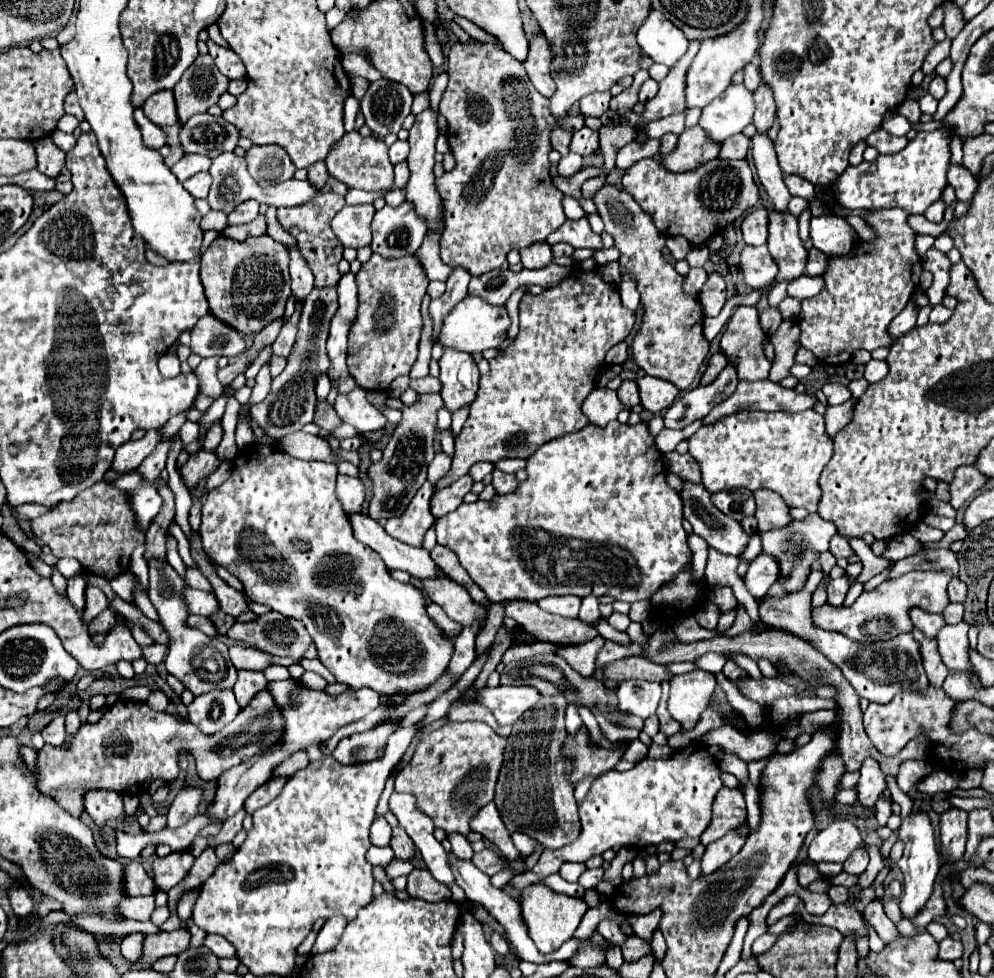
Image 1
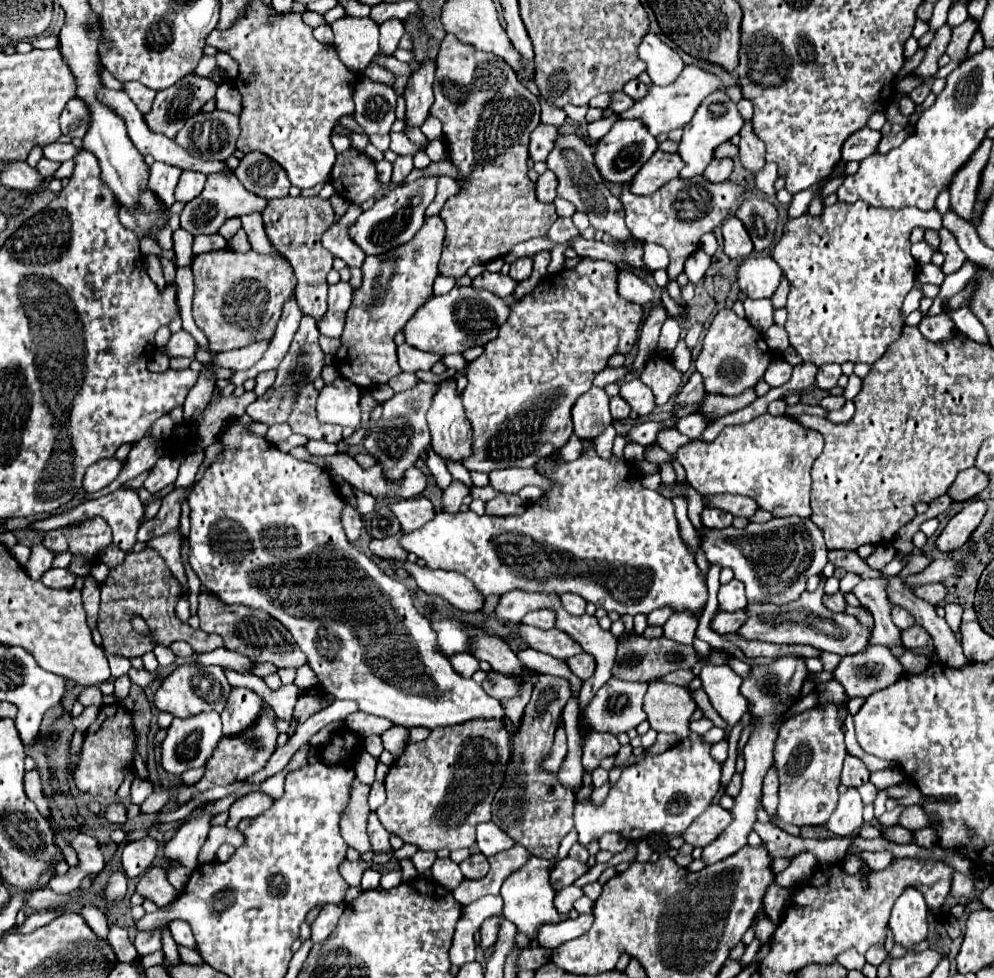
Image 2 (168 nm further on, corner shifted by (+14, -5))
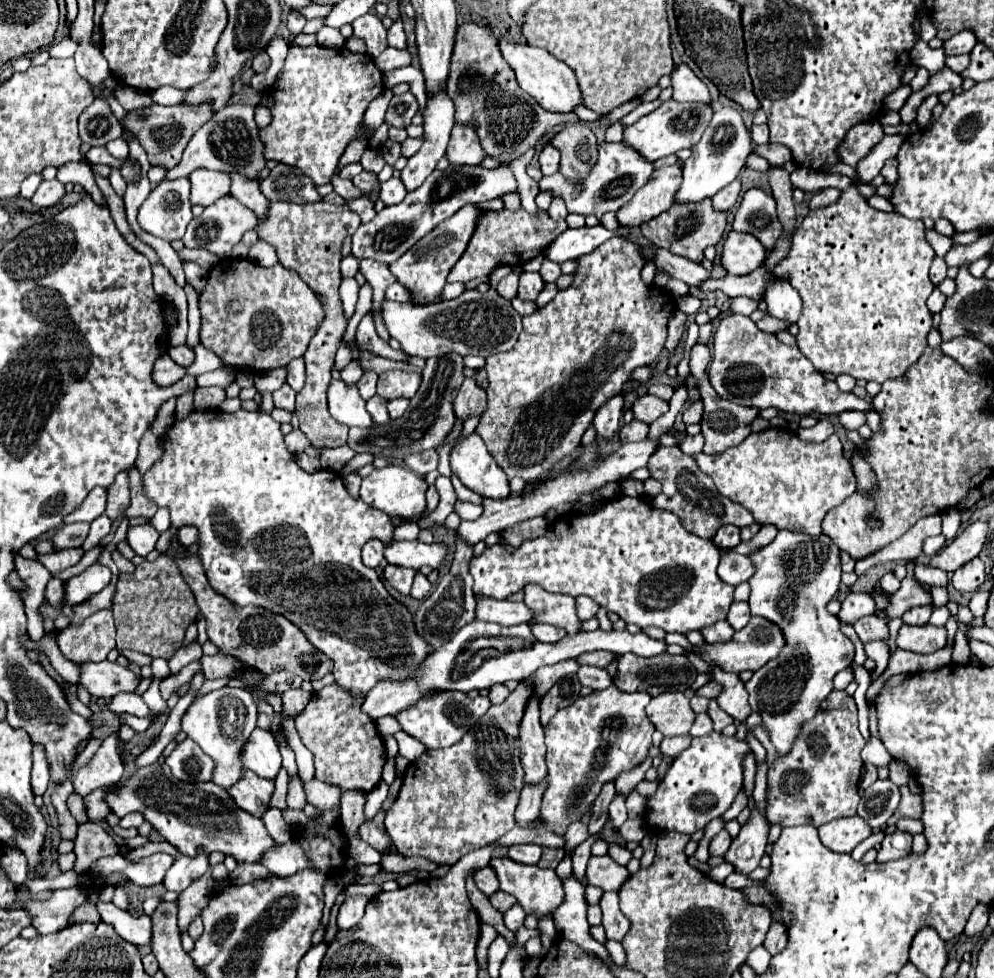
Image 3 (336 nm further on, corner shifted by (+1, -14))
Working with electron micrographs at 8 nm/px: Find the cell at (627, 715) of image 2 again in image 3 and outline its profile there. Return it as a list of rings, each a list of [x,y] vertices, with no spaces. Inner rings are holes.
[[[610,685],[604,691],[594,691],[588,697],[578,697],[570,707],[558,711],[552,719],[550,725],[544,729],[546,731],[546,765],[548,765],[548,789],[544,793],[542,809],[540,809],[540,819],[546,823],[546,829],[564,835],[566,827],[572,821],[578,821],[580,815],[588,809],[588,805],[596,799],[600,793],[602,785],[610,779],[616,779],[620,771],[632,769],[638,763],[642,763],[648,755],[648,747],[652,745],[652,733],[654,733],[654,723],[648,719],[644,707],[650,703],[650,695],[646,693],[626,693],[618,691],[618,687]]]

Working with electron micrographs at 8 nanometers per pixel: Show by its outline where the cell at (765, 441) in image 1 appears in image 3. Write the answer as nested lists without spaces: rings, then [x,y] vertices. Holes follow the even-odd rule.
[[[770,427],[760,433],[750,433],[738,447],[730,447],[730,451],[724,451],[722,455],[698,453],[694,459],[700,471],[712,477],[716,489],[724,497],[744,505],[754,515],[756,523],[772,523],[778,529],[802,531],[808,535],[820,535],[820,523],[824,515],[856,491],[856,477],[852,475],[850,463],[844,457],[844,449],[838,435],[832,435],[822,443],[808,443],[798,439],[796,433]]]

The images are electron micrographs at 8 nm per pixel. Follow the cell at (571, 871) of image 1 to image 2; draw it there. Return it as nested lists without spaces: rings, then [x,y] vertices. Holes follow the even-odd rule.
[[[565,856],[557,862],[557,868],[555,868],[555,876],[551,876],[551,882],[553,882],[553,888],[555,890],[561,890],[565,886],[571,886],[579,876],[583,876],[585,872],[589,872],[589,864],[587,862],[579,862],[571,856]]]

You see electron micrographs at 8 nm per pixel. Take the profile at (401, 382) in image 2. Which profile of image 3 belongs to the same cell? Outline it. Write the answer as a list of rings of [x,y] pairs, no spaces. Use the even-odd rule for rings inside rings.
[[[386,371],[378,379],[378,389],[376,393],[382,395],[384,399],[396,399],[396,397],[406,397],[412,399],[414,393],[418,391],[422,383],[422,377],[416,373],[406,373],[406,371]]]

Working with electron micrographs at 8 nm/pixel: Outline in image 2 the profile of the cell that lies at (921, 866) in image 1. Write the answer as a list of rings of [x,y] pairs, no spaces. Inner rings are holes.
[[[909,888],[897,898],[889,926],[895,944],[901,944],[907,952],[913,952],[913,948],[927,938],[929,922],[927,922],[925,900],[921,898],[919,890]]]

